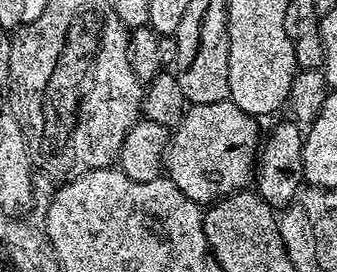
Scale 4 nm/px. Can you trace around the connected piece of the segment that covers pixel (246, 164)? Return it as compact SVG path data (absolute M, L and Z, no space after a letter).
M220 101L219 103L203 103L202 105L189 105L185 111L185 117L177 127L172 130L171 140L167 152L167 172L168 180L175 183L175 187L179 187L179 191L183 191L183 195L187 195L187 199L197 202L198 205L205 207L215 201L220 201L222 197L230 197L232 193L240 193L250 188L251 182L255 177L255 166L259 156L259 139L257 141L257 125L258 118L252 117L251 114L245 113L234 101Z

